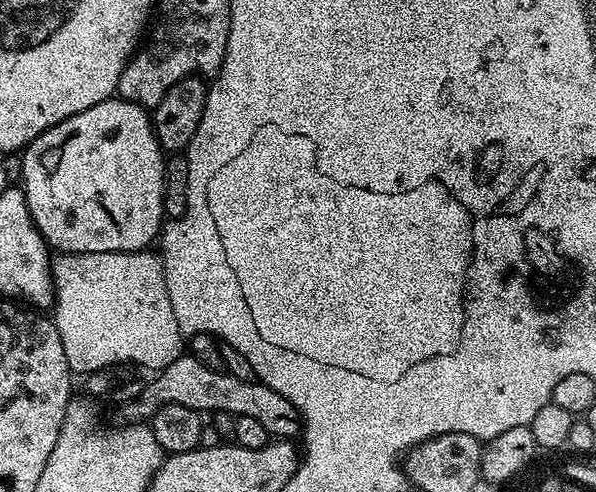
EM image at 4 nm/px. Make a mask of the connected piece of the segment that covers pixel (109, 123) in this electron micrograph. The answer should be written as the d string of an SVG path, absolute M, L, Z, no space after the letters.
M111 98L52 126L21 153L21 187L39 233L59 253L116 251L138 254L159 239L164 227L165 164L152 116L141 104Z

